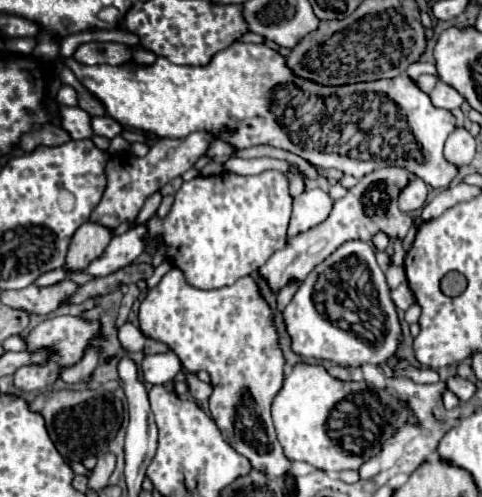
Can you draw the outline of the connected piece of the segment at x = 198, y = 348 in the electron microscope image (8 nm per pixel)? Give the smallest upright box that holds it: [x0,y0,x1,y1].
[139,267,291,477]

